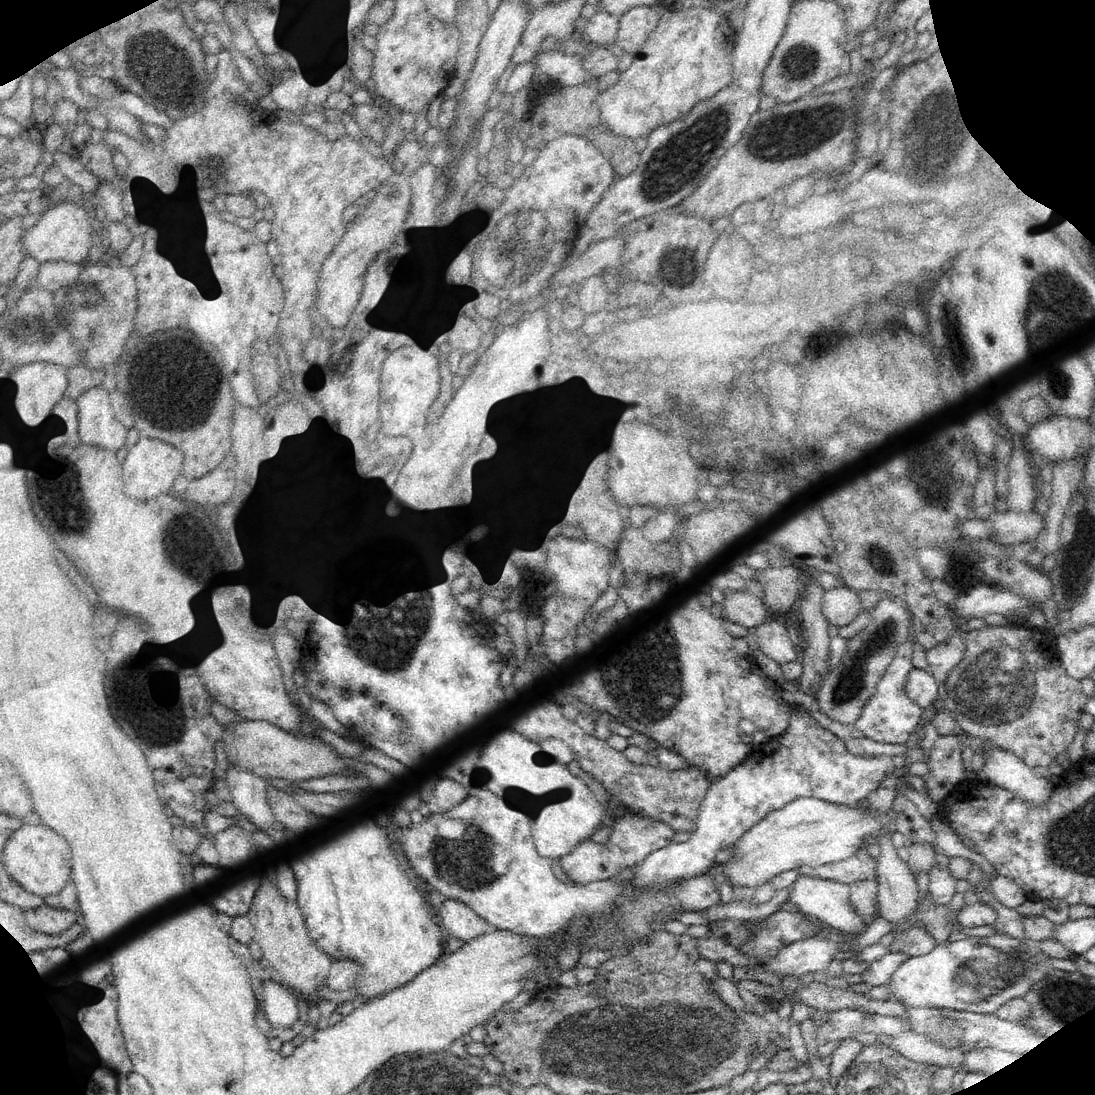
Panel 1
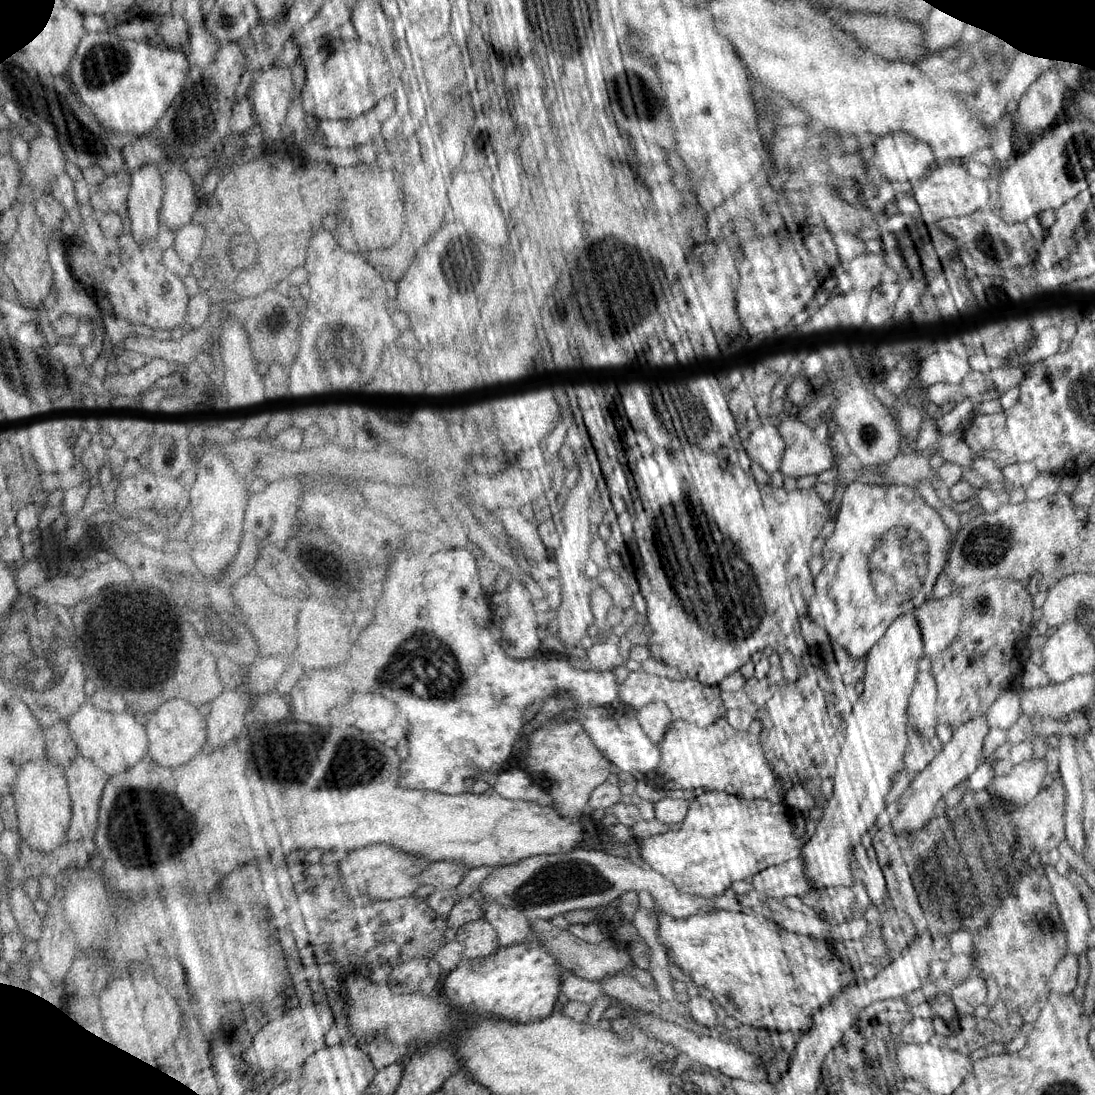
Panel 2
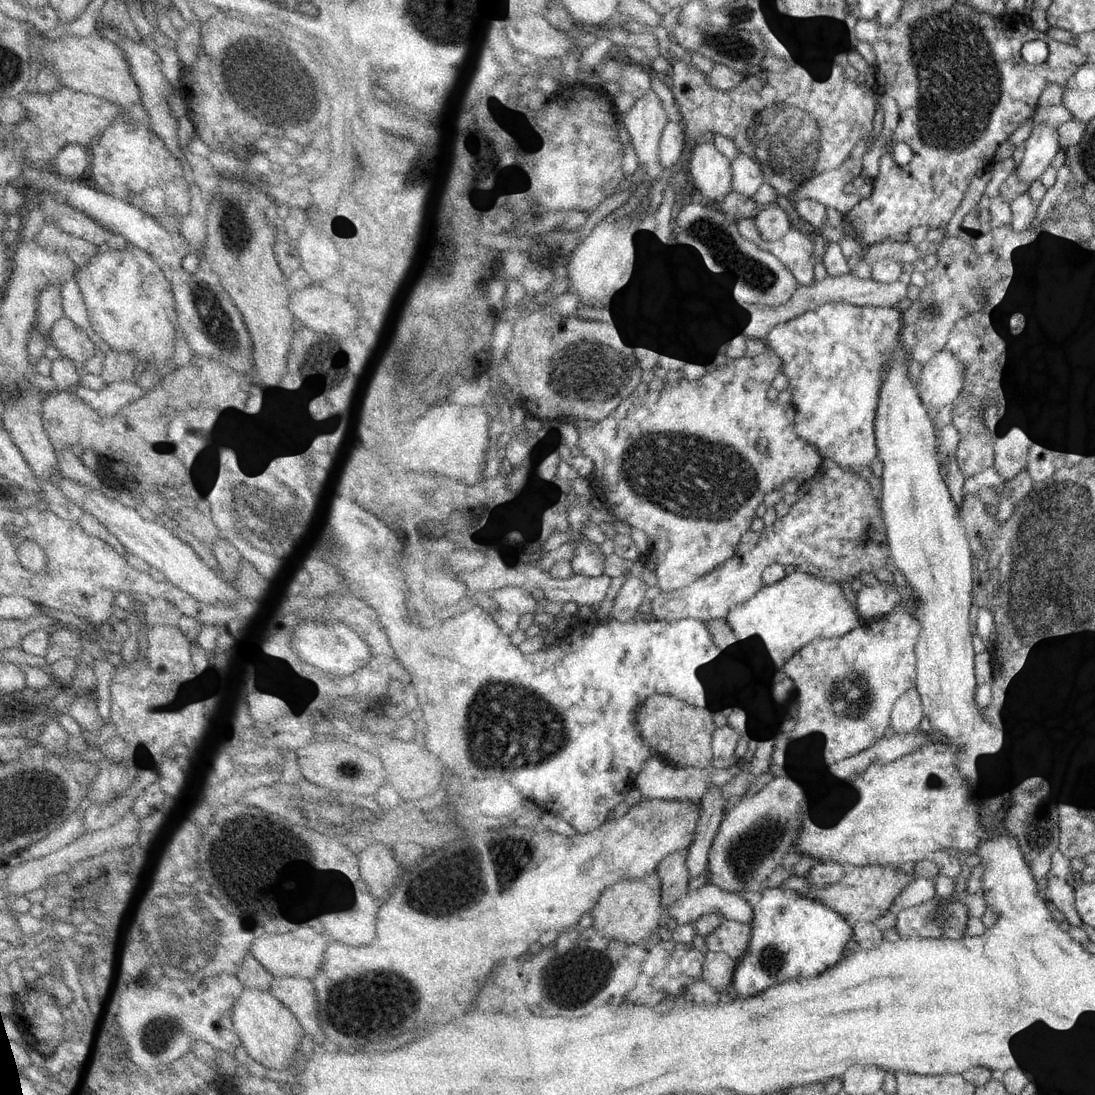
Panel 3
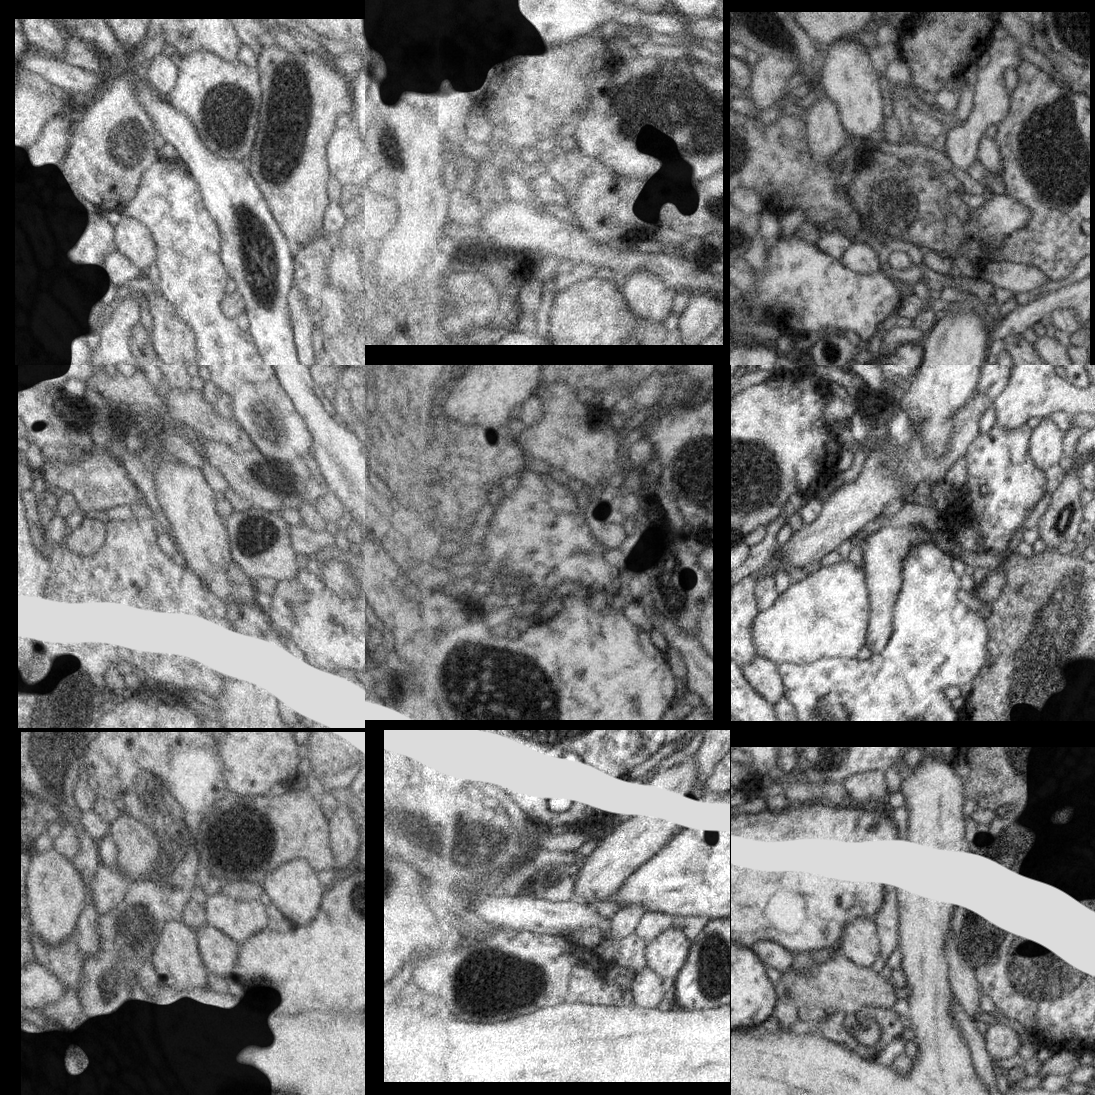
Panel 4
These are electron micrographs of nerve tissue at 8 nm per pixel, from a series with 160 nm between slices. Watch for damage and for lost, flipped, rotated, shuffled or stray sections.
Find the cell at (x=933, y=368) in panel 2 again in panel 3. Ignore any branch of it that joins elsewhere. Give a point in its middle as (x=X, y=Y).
(x=827, y=188)

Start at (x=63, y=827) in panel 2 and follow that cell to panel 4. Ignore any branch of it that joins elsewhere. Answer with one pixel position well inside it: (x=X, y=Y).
(x=175, y=957)

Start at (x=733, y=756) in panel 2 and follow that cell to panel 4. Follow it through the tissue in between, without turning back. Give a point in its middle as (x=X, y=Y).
(x=829, y=614)

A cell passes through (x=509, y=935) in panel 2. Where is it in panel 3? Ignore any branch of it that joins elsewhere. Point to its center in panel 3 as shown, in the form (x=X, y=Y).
(x=712, y=899)

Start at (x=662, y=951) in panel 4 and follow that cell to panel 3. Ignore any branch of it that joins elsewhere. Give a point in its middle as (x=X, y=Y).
(x=732, y=937)

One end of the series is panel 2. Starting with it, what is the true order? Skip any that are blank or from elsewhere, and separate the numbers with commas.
2, 3, 1, 4

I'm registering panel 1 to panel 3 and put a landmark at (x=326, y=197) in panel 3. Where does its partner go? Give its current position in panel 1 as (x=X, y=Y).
(x=842, y=233)

